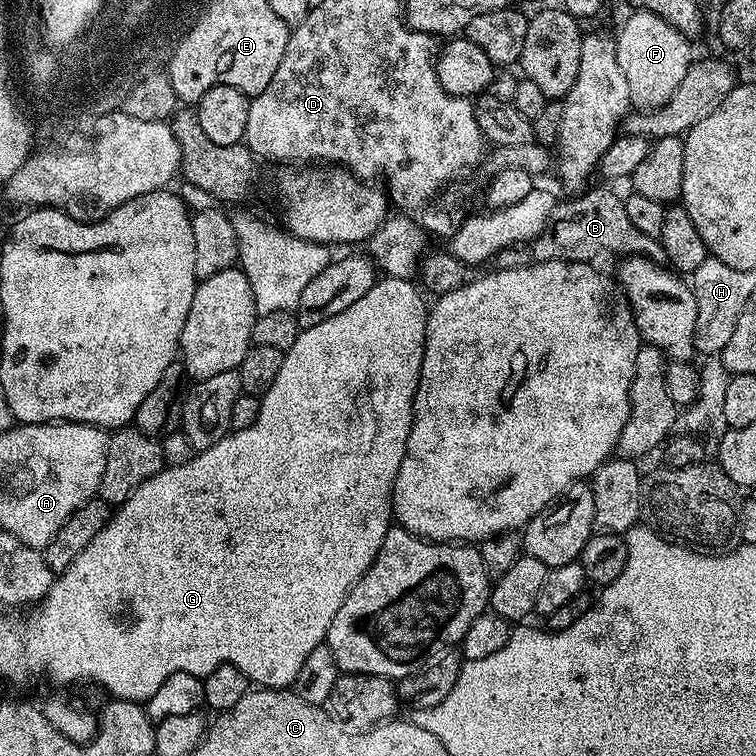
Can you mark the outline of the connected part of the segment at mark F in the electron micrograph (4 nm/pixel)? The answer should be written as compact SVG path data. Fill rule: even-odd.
M639 10L629 11L620 33L615 33L618 66L626 74L626 86L630 86L630 98L637 109L653 110L667 102L674 90L685 78L687 68L694 61L689 37L682 35L666 18Z

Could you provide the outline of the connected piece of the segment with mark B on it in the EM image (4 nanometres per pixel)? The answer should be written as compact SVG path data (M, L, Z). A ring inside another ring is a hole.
M589 187L573 195L572 200L561 199L550 214L546 226L531 241L530 247L517 246L504 248L494 261L499 270L521 268L527 264L550 262L551 260L574 260L577 262L596 262L599 256L646 256L657 262L664 260L664 247L654 236L642 234L634 227L634 222L626 215L623 199L615 196L608 188Z

